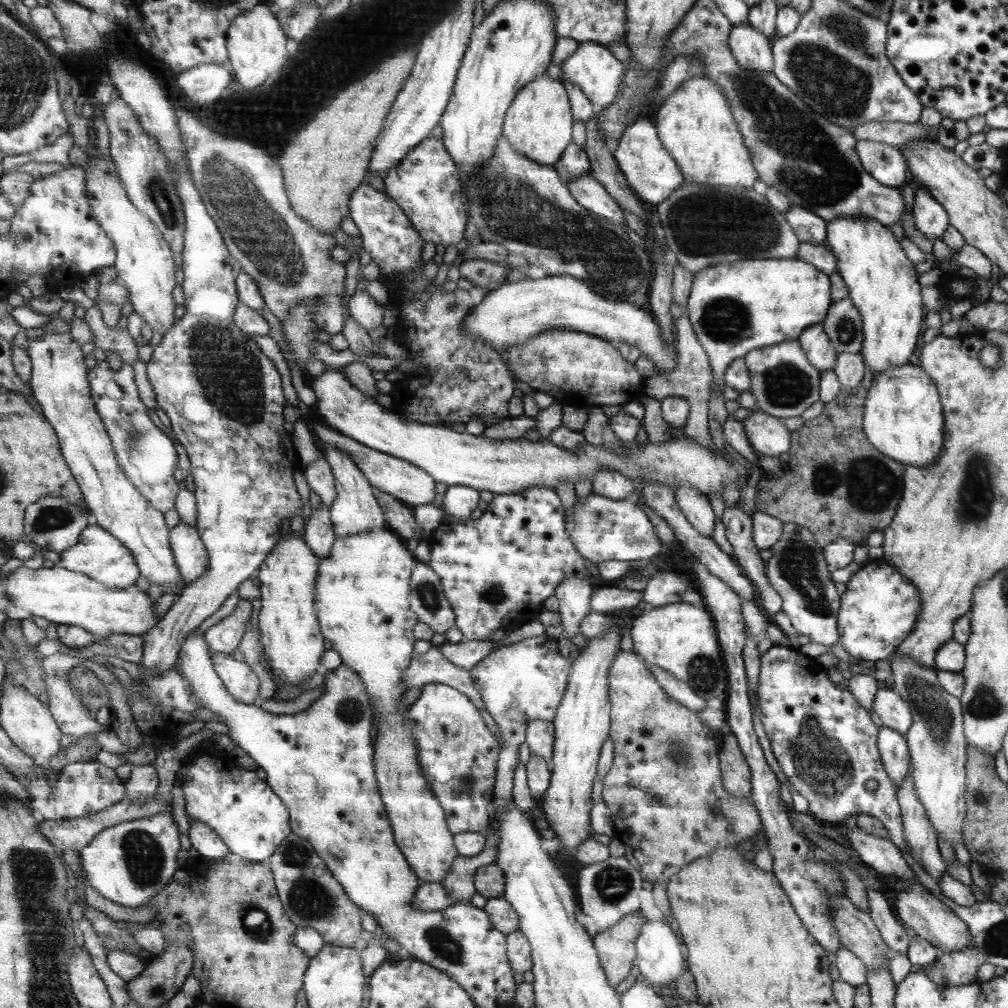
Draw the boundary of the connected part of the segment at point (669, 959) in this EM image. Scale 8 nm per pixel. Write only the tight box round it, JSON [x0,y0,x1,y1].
[636,921,683,986]

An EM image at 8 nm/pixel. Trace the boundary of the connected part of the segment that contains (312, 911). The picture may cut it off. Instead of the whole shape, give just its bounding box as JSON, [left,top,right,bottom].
[269,833,363,948]

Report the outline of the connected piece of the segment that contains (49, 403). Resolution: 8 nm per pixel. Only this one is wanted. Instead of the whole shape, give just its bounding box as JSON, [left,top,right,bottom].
[28,332,186,597]

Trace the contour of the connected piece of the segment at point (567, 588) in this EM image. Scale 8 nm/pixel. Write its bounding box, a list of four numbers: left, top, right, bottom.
[553,576,591,639]

